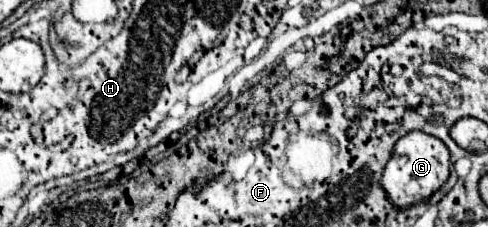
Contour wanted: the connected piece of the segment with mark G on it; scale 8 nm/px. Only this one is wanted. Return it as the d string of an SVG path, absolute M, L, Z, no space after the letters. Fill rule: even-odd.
M410 131L396 143L394 153L380 179L380 185L386 189L394 205L410 207L438 191L446 183L448 175L450 175L450 151L444 145L444 141L424 131Z

